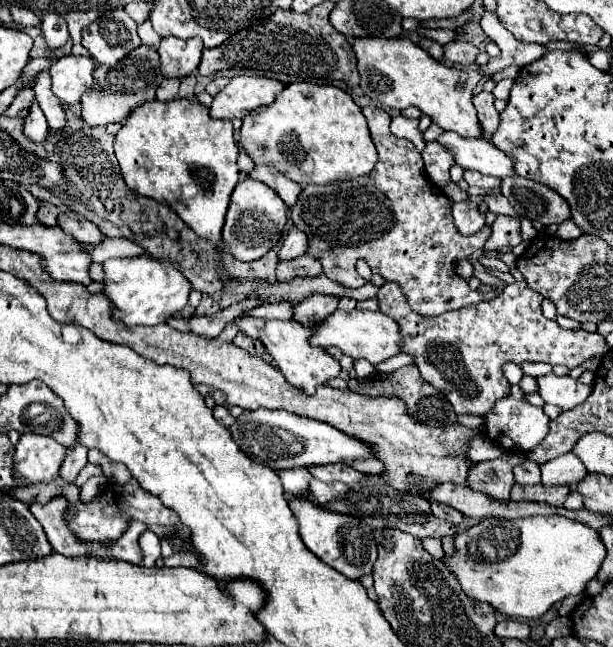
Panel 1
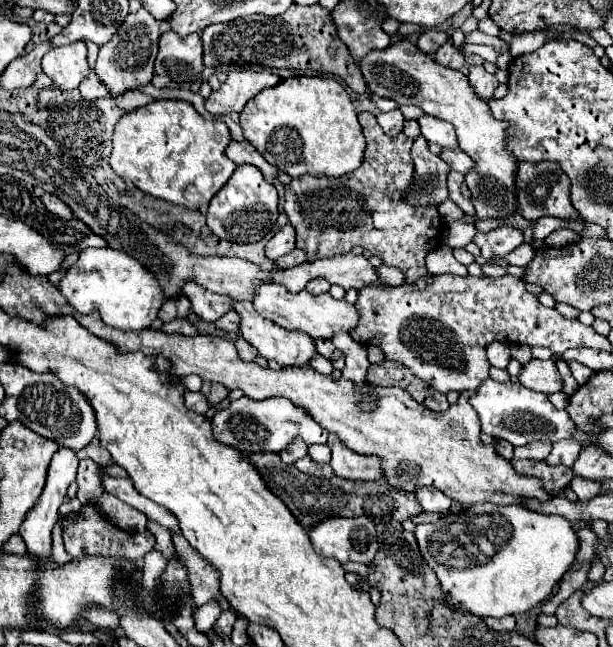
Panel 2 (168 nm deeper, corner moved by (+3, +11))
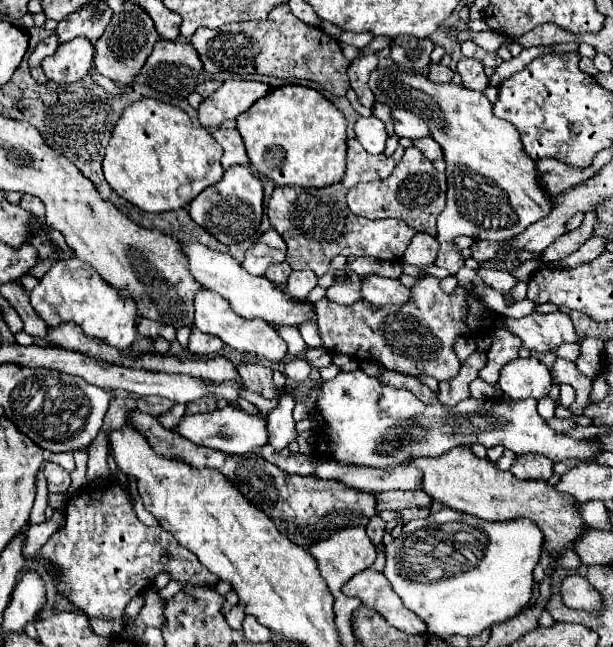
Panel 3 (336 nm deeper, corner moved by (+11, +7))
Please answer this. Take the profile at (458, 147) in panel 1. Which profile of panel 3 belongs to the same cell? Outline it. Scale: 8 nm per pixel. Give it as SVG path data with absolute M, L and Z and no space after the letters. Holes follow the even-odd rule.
M392 108L392 120L394 120L394 132L396 136L406 136L410 140L430 136L428 124L420 120L414 112L404 110L404 108Z

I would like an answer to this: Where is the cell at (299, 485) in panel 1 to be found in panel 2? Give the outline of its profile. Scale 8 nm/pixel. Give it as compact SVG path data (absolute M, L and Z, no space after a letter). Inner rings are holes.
M298 438L292 444L288 444L286 450L280 452L280 458L284 460L284 464L294 464L298 458L304 458L308 454L308 446Z

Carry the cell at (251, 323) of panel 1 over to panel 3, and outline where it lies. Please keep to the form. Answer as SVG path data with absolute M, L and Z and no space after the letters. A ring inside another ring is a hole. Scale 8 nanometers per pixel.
M192 328L190 332L190 344L188 350L196 356L206 356L206 354L216 354L224 348L224 342L220 342L220 338L212 336L212 334L204 334L198 332L198 328Z

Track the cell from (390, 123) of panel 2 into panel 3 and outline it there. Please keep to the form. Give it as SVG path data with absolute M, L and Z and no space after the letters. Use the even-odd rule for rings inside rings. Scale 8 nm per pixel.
M360 116L354 124L354 132L356 132L356 138L360 140L360 144L364 146L366 152L370 152L370 154L382 154L384 152L386 130L378 118Z

